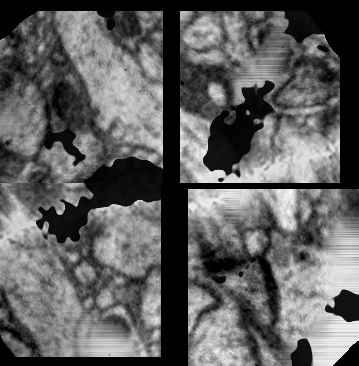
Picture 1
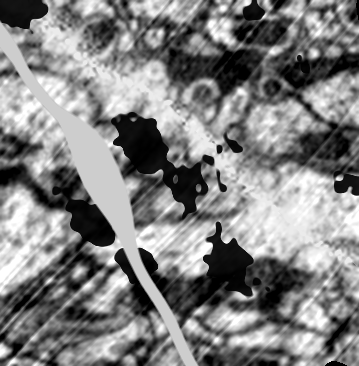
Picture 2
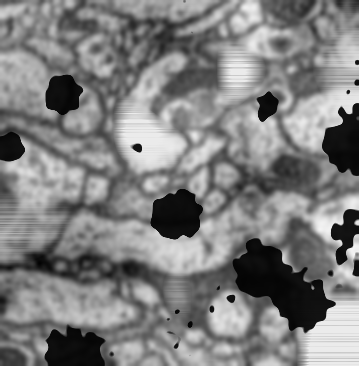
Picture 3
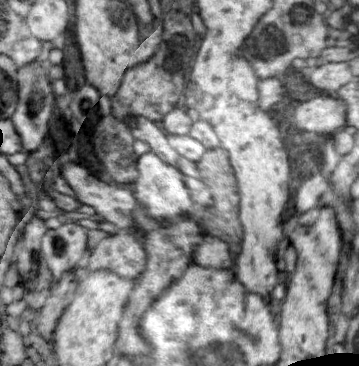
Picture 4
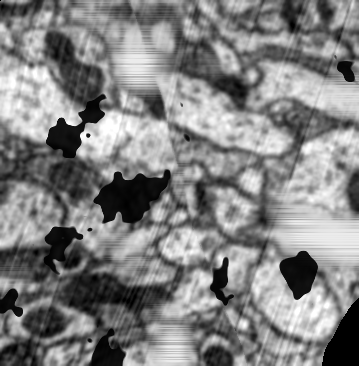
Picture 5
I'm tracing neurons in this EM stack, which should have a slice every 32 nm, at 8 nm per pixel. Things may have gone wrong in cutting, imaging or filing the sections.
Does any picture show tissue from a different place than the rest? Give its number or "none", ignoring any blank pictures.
none

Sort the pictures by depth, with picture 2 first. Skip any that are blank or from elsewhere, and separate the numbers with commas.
2, 1, 5, 4, 3

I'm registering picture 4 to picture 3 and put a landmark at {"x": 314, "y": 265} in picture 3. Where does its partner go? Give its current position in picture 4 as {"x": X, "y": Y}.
{"x": 270, "y": 42}

